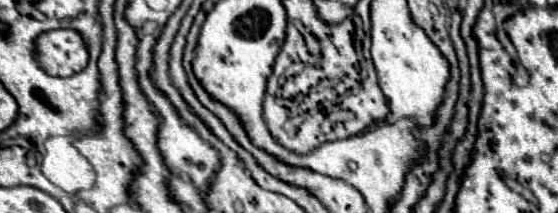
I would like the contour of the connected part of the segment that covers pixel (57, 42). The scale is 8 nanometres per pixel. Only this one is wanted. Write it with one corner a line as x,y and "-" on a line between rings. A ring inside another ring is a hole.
56,29
42,33
36,41
40,65
54,77
70,77
88,65
88,47
74,29

